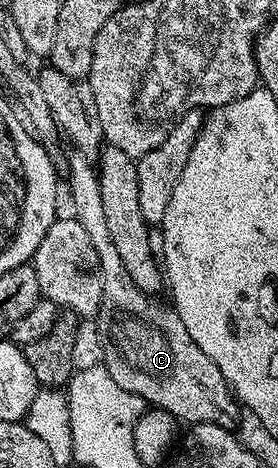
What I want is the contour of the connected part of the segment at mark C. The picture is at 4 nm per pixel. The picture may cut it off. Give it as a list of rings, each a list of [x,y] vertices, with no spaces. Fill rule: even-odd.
[[[74,152],[71,155],[72,214],[84,232],[88,232],[88,240],[92,240],[92,248],[96,248],[100,260],[102,303],[96,312],[96,321],[102,337],[106,371],[120,388],[140,396],[151,407],[168,412],[179,423],[199,421],[198,406],[219,406],[223,410],[221,421],[233,423],[239,417],[240,406],[225,376],[208,356],[204,356],[204,352],[200,352],[200,348],[196,348],[196,340],[188,336],[188,328],[184,328],[174,309],[169,305],[161,306],[157,297],[145,294],[132,284],[132,276],[128,276],[124,269],[112,244],[112,235],[108,233],[95,163],[89,162],[83,154]]]

